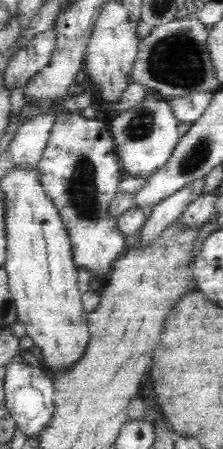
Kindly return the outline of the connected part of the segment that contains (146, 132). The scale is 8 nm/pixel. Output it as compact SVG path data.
M149 93L136 108L112 118L108 129L114 141L122 177L130 175L147 181L152 174L160 173L178 144L180 135L177 122L164 99L156 93Z

